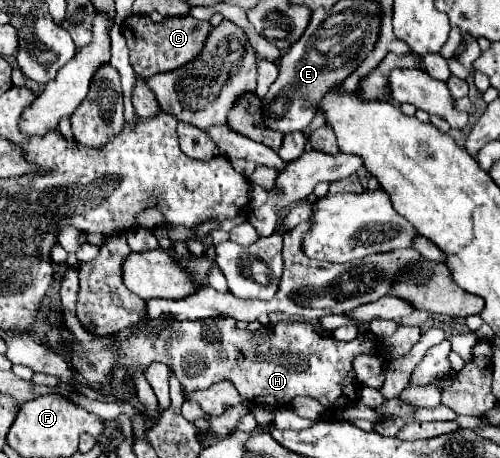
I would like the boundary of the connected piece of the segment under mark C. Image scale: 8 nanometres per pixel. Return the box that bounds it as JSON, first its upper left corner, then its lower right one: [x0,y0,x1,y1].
[121,16,211,78]

